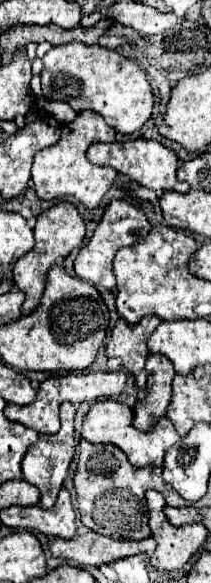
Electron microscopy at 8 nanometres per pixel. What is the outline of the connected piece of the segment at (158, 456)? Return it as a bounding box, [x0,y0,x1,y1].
[80,399,180,467]

